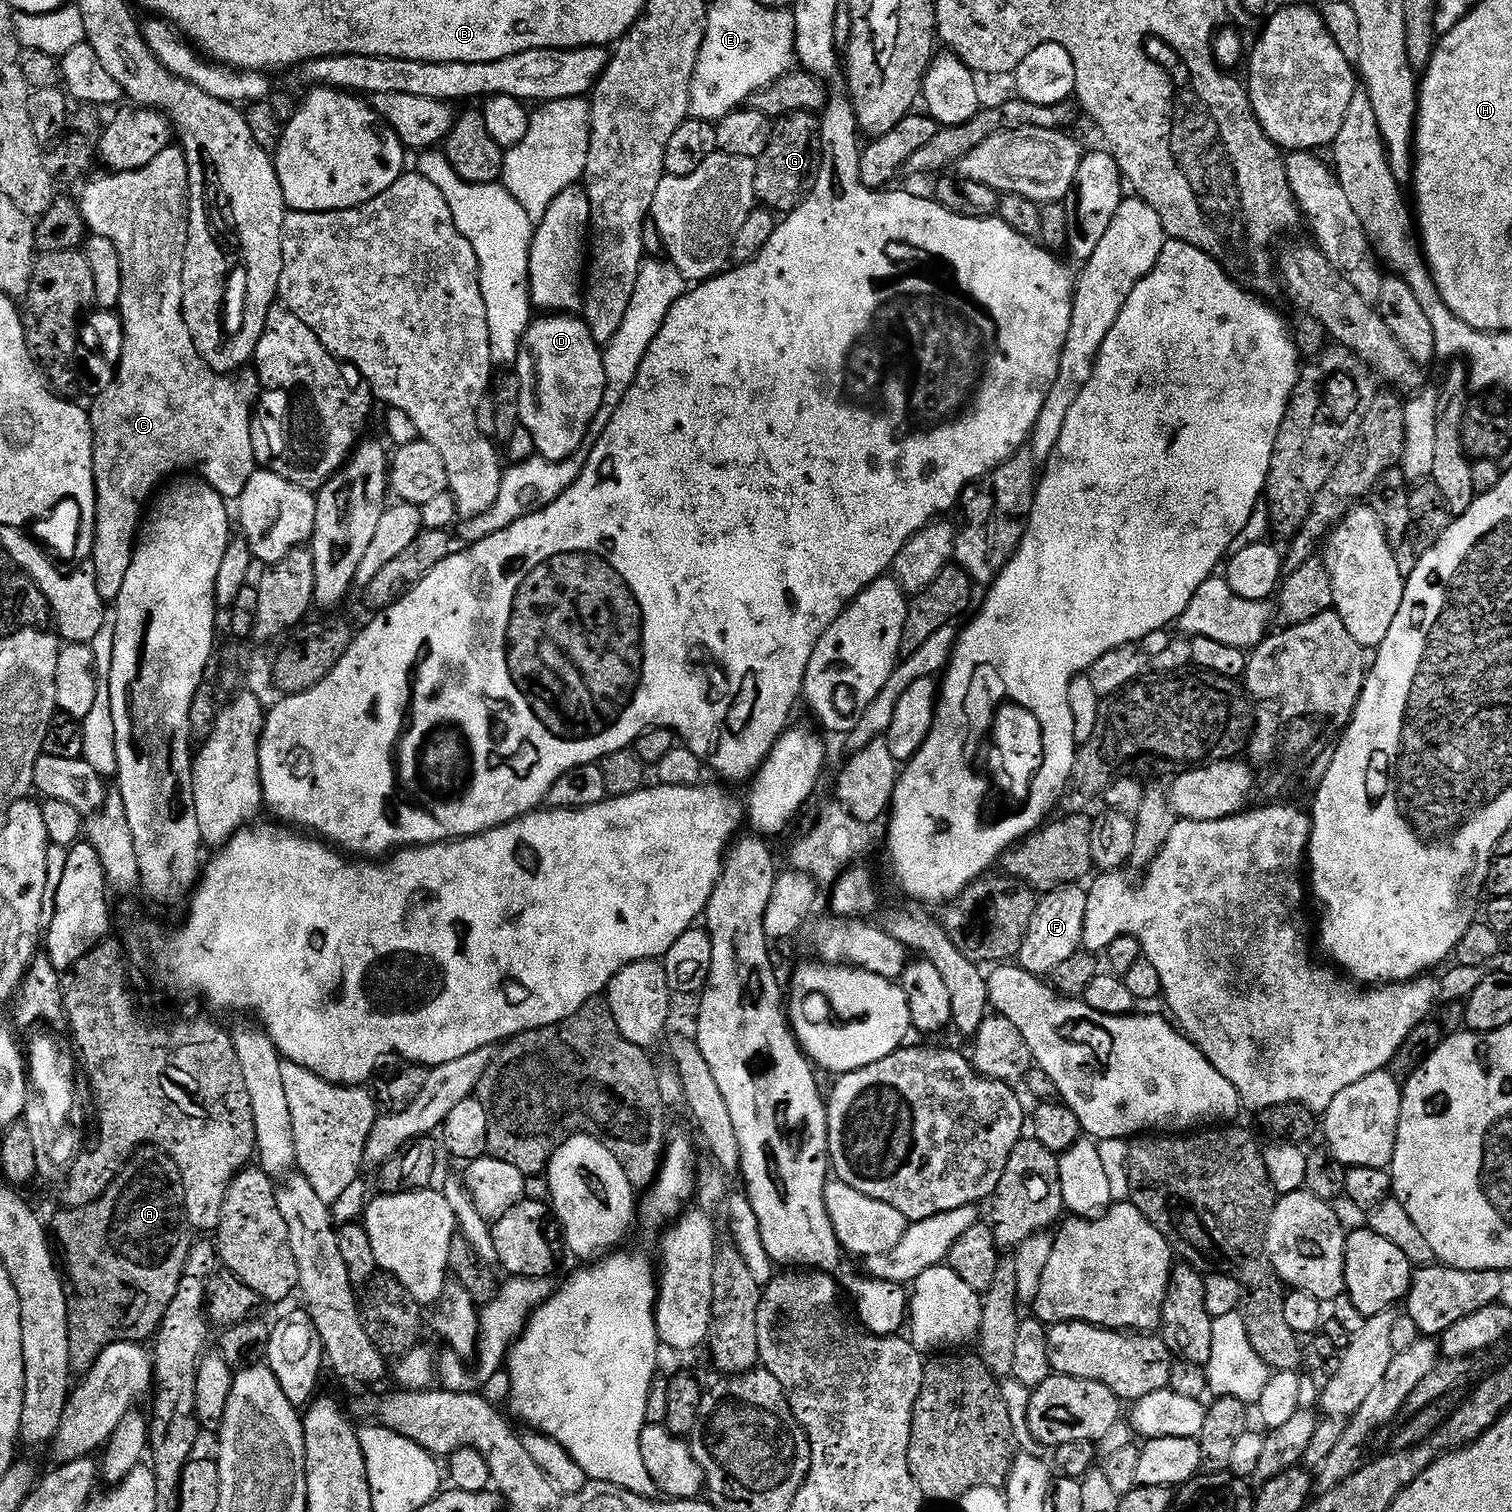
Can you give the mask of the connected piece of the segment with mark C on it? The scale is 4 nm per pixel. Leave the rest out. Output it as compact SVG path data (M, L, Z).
M173 146L162 150L150 166L139 168L133 172L114 172L96 176L84 188L84 193L78 196L78 205L81 218L84 219L85 229L93 236L110 238L114 242L114 250L118 250L118 262L122 266L122 294L118 305L118 315L121 326L124 328L124 345L116 364L116 377L114 382L102 393L91 401L90 419L92 422L92 449L94 450L94 478L96 479L96 540L91 546L91 567L96 574L98 594L106 602L115 602L118 594L122 594L122 586L126 583L126 570L130 570L133 551L138 543L138 529L142 524L142 517L150 504L150 497L157 491L156 483L159 480L167 481L171 472L176 474L195 474L199 479L206 481L225 501L239 501L242 490L246 488L246 482L258 470L258 461L254 454L254 442L252 441L252 425L254 412L244 400L236 397L235 379L220 376L198 354L194 346L194 338L190 338L190 330L186 330L186 318L182 310L182 270L184 269L184 255L188 245L188 209L182 206L182 197L188 190L188 167L184 151L179 146Z

